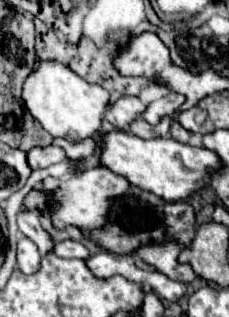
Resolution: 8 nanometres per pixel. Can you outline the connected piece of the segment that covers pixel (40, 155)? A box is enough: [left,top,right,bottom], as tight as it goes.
[28,145,66,171]

